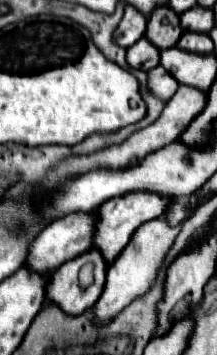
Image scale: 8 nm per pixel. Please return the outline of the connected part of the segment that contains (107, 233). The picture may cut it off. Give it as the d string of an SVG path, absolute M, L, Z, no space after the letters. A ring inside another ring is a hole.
M129 192L129 194L107 200L105 204L99 206L99 222L97 222L97 232L95 232L93 244L101 246L101 252L105 254L107 262L113 262L113 258L117 258L117 254L127 246L131 234L141 224L165 216L165 210L169 210L171 202L173 202L173 198L169 198L169 196L149 194L149 192Z

